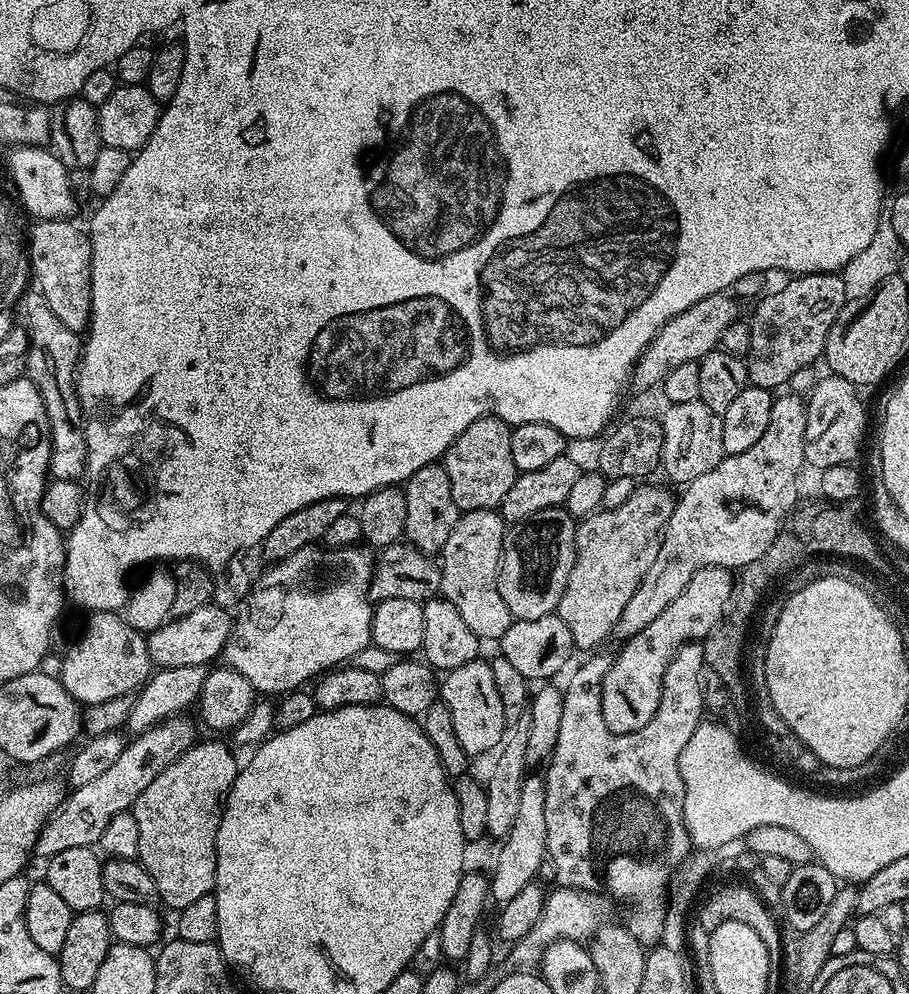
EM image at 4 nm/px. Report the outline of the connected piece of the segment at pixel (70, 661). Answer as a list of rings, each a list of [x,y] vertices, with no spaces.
[[[93,612],[87,617],[87,619],[88,621],[85,622],[84,629],[80,632],[80,637],[69,646],[68,653],[63,653],[60,667],[58,669],[60,685],[64,687],[67,692],[75,698],[75,700],[84,706],[100,702],[109,702],[110,699],[122,698],[123,696],[131,697],[133,693],[143,688],[144,684],[148,681],[149,676],[151,676],[154,671],[154,665],[150,658],[150,654],[148,653],[148,642],[145,633],[134,630],[124,621],[123,615],[117,614],[116,612]]]

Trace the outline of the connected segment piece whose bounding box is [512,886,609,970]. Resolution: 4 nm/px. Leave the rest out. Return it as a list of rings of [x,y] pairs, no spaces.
[[[553,887],[547,893],[544,901],[544,913],[538,922],[534,922],[534,930],[526,934],[522,939],[515,941],[512,952],[513,965],[521,969],[528,970],[533,966],[539,965],[544,959],[546,951],[555,940],[575,940],[577,942],[591,941],[601,924],[609,919],[609,901],[603,895],[594,892],[582,892],[578,888]]]

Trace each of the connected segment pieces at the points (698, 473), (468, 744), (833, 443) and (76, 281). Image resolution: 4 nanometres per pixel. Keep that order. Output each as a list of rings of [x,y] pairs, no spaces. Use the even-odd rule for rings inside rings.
[[[700,399],[668,404],[665,409],[664,416],[659,417],[662,426],[662,472],[679,486],[687,486],[694,482],[694,478],[702,478],[702,474],[714,470],[714,466],[724,460],[722,415],[710,410],[710,406],[703,404]]]
[[[477,658],[466,662],[466,666],[443,673],[438,699],[449,708],[458,743],[469,758],[476,758],[491,748],[491,752],[500,748],[506,735],[506,721],[500,695],[494,686],[494,670],[487,659]]]
[[[824,374],[806,396],[806,434],[804,435],[804,463],[810,469],[823,470],[830,466],[842,466],[861,459],[860,447],[864,444],[864,431],[868,428],[868,416],[860,401],[857,385],[846,378]]]
[[[71,219],[36,220],[26,236],[28,261],[32,263],[32,280],[35,287],[46,298],[46,306],[54,310],[62,322],[72,332],[83,333],[92,318],[92,241],[87,231],[72,224]]]

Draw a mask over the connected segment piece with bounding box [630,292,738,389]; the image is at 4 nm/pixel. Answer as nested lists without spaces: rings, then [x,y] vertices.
[[[719,292],[694,302],[690,310],[682,310],[682,314],[670,318],[670,322],[660,327],[656,337],[648,343],[648,349],[636,361],[632,370],[631,387],[652,388],[655,384],[657,387],[664,376],[674,370],[674,366],[679,366],[681,362],[701,360],[706,354],[717,351],[722,334],[726,334],[726,326],[730,326],[738,318],[736,305],[737,301],[731,295]]]

